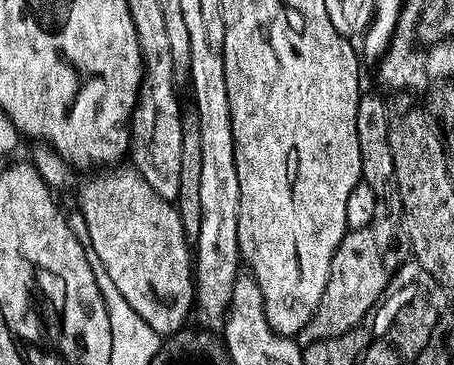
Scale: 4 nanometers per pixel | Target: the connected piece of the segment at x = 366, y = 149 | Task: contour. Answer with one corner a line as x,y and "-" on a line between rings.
367,92
360,96
357,103
357,147
361,147
363,172
361,179
373,187
373,195
377,195
377,208
373,210
373,219
369,219
365,227
350,230
341,239
333,255
321,303
317,303
309,323
305,323
305,327
301,327
297,334
300,346
345,335
345,331
362,323
386,293
391,274
412,256
411,244
403,226
403,208
397,187
397,171
393,167
393,151
389,151
392,119
386,114
386,105
382,96
379,98
377,94

